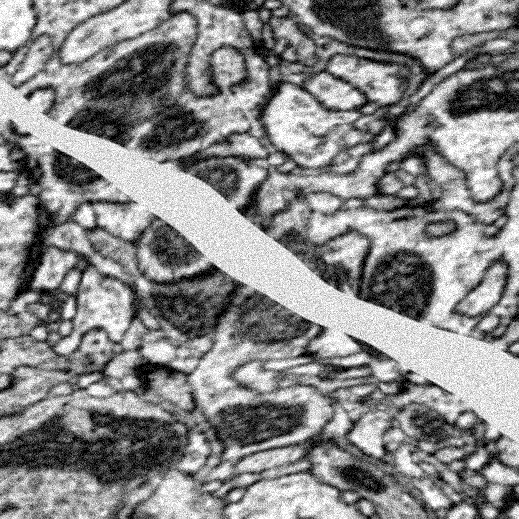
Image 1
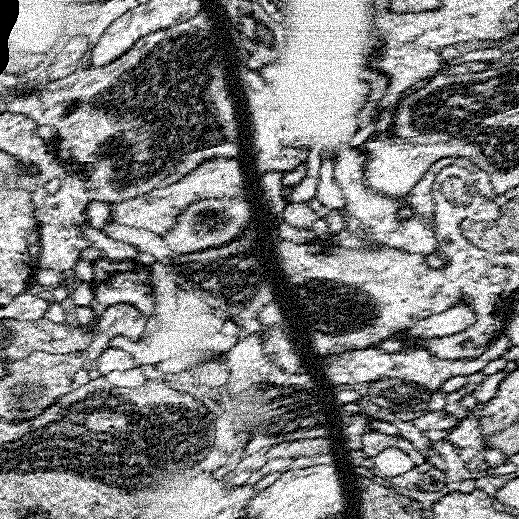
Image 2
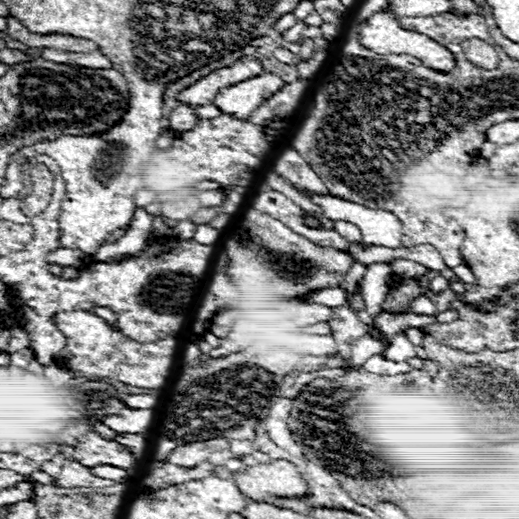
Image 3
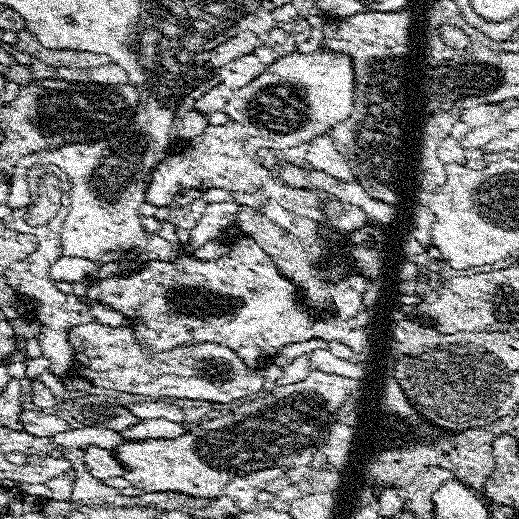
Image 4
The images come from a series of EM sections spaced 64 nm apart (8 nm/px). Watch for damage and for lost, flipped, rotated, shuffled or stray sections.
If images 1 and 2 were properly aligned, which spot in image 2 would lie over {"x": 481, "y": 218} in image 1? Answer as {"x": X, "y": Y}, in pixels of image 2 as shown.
{"x": 414, "y": 247}

